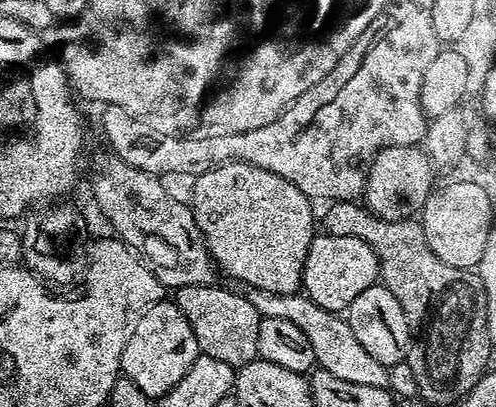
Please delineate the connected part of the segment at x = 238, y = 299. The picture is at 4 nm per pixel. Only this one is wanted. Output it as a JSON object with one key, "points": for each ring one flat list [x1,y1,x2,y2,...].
{"points":[[187,284,176,296,178,313,186,316,199,341,200,351,208,358,240,368,246,362,254,363,259,358,259,328,261,315,251,303,246,293,234,294,231,290,222,290,219,284,201,286]]}

